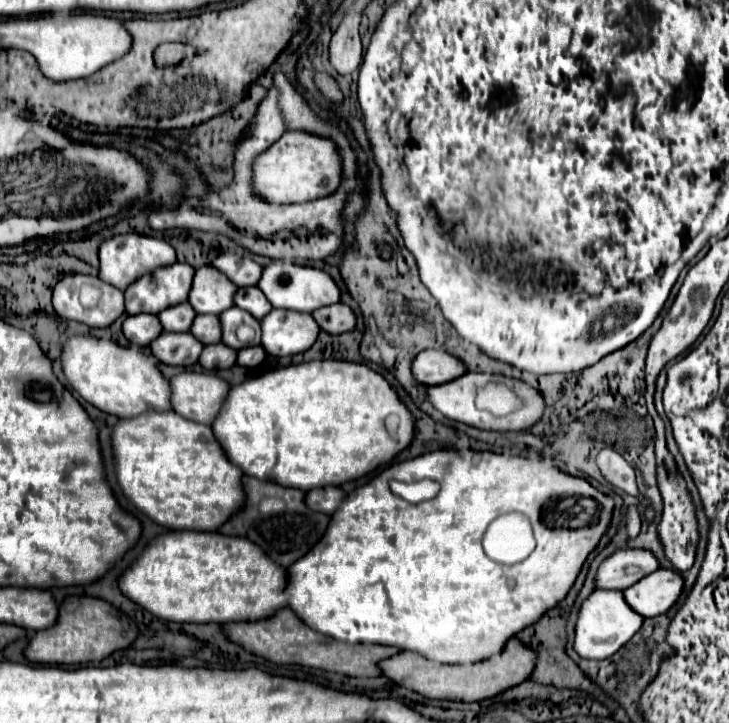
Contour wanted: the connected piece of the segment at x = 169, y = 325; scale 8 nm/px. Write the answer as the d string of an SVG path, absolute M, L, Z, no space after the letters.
M180 303L180 305L164 309L158 317L162 321L164 331L190 331L196 311L192 309L190 303Z

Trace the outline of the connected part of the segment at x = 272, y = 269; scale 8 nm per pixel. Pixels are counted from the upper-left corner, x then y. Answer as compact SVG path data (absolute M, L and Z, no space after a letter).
M272 261L258 283L258 287L264 291L268 301L278 309L292 309L302 313L314 313L320 307L328 307L340 301L340 289L336 281L322 269L314 267L302 267L288 261Z

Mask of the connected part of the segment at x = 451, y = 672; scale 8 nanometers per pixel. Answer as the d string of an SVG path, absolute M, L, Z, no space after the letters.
M510 639L504 653L508 657L500 657L500 659L488 659L488 661L480 661L474 665L444 665L438 661L428 661L426 657L422 657L420 653L414 651L404 651L398 653L396 657L384 659L380 663L380 667L384 669L384 675L390 677L394 683L418 691L430 699L452 699L452 701L482 701L482 699L490 699L496 697L500 693L504 693L506 689L512 689L520 683L524 683L526 679L530 679L536 659L538 655L532 653L534 649L530 649L528 645L524 645L520 639Z

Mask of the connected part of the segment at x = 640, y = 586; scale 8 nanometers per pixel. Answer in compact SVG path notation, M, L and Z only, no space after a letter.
M658 569L624 591L628 605L642 617L666 613L680 597L684 579L674 569Z

